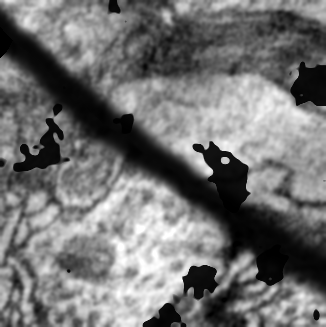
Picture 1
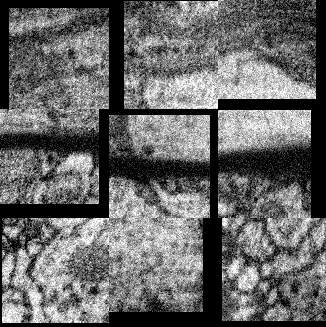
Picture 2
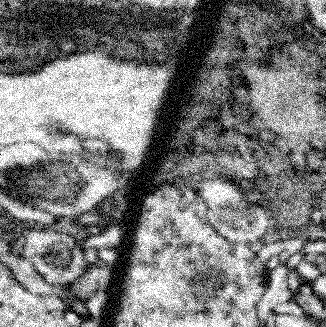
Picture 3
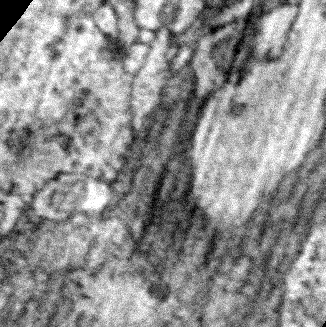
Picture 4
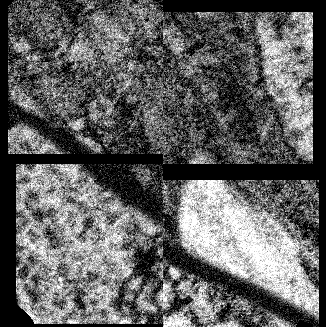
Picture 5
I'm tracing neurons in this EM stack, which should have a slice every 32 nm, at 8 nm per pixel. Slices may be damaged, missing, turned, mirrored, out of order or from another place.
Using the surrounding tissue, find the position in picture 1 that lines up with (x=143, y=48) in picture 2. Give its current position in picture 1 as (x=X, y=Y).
(x=135, y=47)

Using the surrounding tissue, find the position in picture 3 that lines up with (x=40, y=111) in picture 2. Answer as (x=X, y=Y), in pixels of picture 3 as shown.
(x=255, y=92)

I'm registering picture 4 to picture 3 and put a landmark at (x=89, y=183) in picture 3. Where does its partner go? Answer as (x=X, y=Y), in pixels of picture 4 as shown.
(x=213, y=78)

